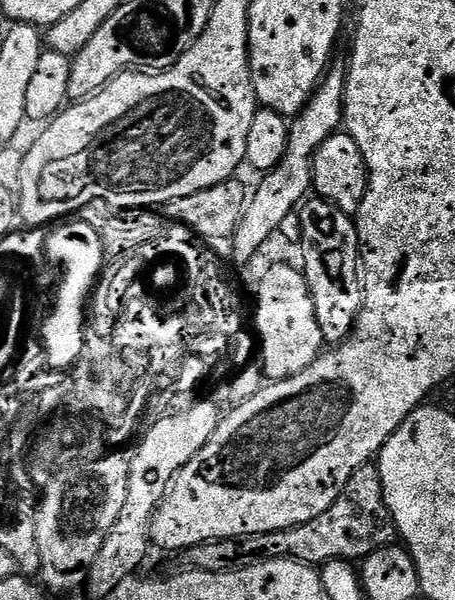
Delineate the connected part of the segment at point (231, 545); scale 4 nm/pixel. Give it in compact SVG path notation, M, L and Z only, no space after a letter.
M375 463L362 465L346 482L338 498L318 518L298 525L266 534L239 536L236 540L211 540L191 549L191 567L202 572L226 572L234 568L245 568L259 564L261 560L300 560L303 564L321 566L328 560L363 561L364 557L379 548L395 545L398 533L392 523L392 515L384 501L380 485L380 473Z

